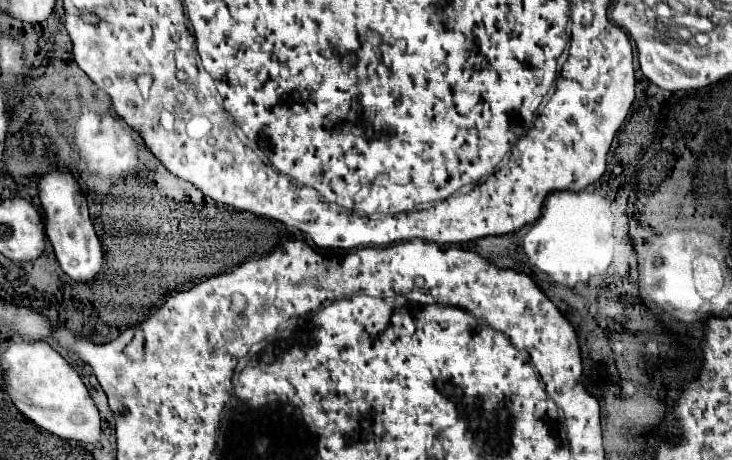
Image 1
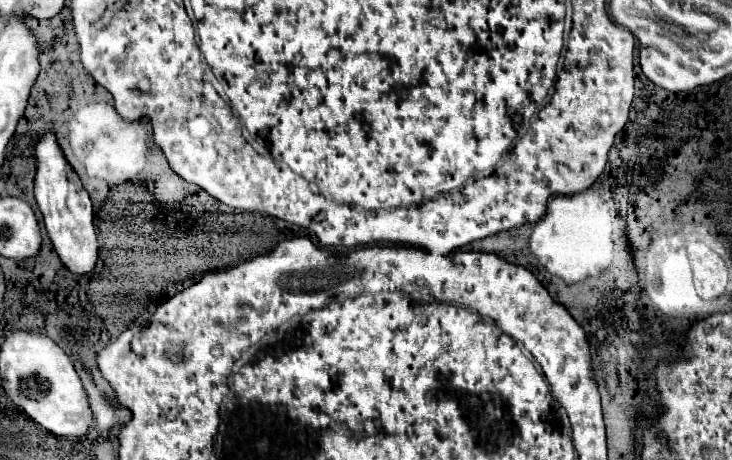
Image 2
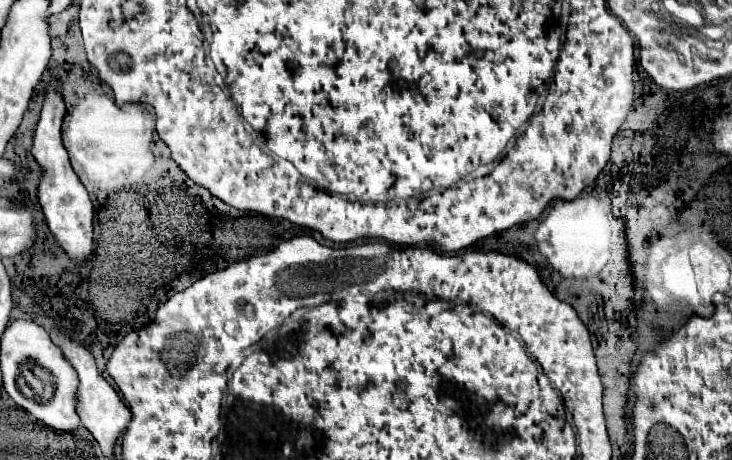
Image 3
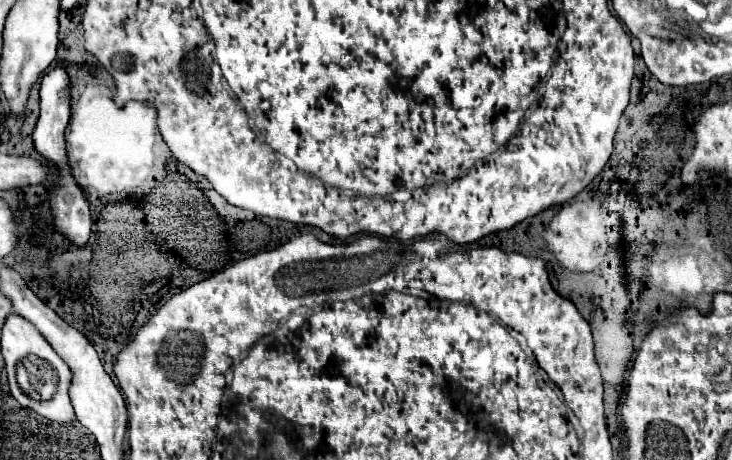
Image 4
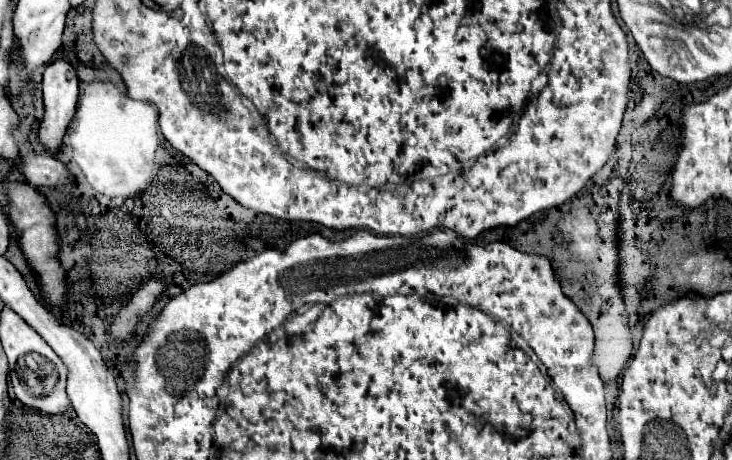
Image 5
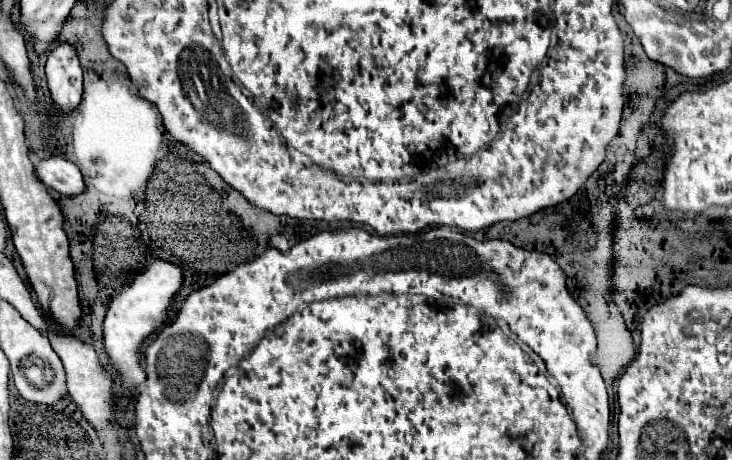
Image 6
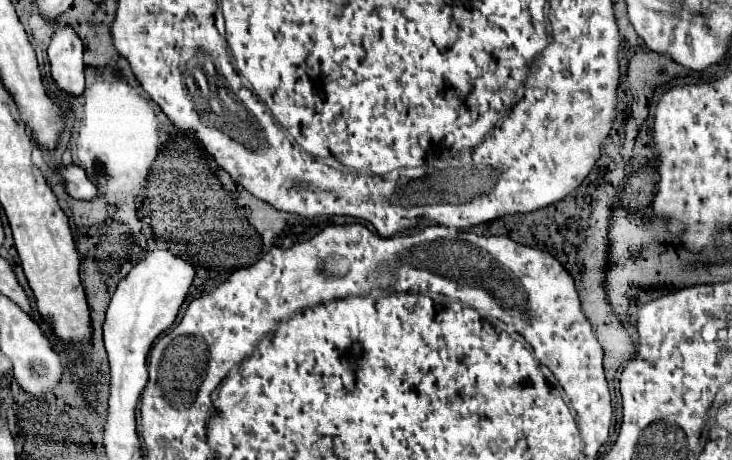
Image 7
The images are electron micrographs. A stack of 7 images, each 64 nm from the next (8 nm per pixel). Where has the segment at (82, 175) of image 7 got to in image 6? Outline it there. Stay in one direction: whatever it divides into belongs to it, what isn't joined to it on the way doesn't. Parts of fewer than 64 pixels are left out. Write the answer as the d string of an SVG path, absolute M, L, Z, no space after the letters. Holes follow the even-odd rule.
M62 156L40 160L34 164L34 168L38 172L38 178L42 178L48 188L54 188L66 196L78 196L86 192L86 182L80 168Z

